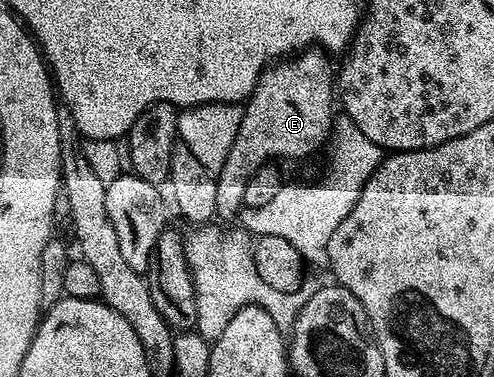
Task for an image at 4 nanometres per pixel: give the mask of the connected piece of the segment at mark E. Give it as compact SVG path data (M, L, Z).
M302 50L293 58L274 62L261 73L252 95L244 104L239 133L235 135L235 142L231 145L231 151L227 153L227 160L216 174L216 218L220 222L236 220L243 207L245 187L260 167L276 160L275 157L291 159L307 157L326 144L335 115L333 110L333 105L335 109L335 75L327 60L329 60L328 56L322 50Z

